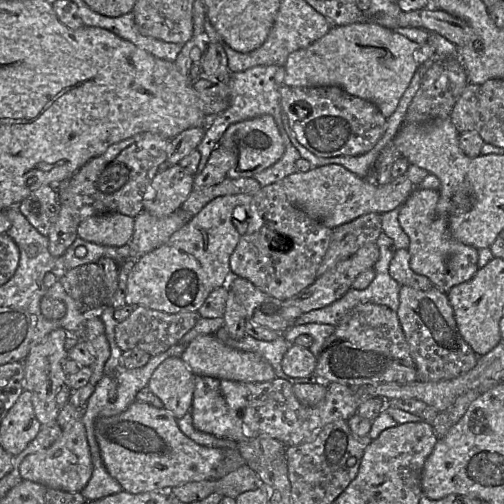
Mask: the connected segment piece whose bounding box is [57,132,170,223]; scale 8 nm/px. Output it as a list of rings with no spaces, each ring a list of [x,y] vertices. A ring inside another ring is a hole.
[[[143,132],[112,144],[67,182],[57,185],[60,209],[68,211],[78,223],[104,213],[120,213],[135,218],[143,210],[143,199],[151,180],[160,167],[166,166],[169,141],[157,134]]]

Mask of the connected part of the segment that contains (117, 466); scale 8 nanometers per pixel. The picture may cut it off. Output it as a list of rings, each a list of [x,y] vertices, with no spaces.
[[[137,400],[118,415],[98,418],[95,422],[95,437],[108,473],[119,482],[123,491],[131,494],[165,492],[172,497],[169,490],[173,487],[188,482],[218,480],[246,464],[235,449],[212,448],[197,444],[182,433],[177,425],[177,419],[170,411]]]

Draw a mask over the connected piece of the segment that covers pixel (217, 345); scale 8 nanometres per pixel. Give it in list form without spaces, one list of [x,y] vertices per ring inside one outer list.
[[[200,335],[192,340],[181,355],[182,361],[195,374],[238,382],[268,382],[276,378],[272,366],[259,354],[231,348],[215,335]]]

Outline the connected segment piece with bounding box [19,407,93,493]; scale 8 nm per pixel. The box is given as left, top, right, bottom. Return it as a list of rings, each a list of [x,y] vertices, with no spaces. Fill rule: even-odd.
[[[85,407],[77,408],[73,418],[62,429],[61,436],[48,448],[26,456],[20,464],[22,480],[31,481],[52,489],[69,493],[80,493],[89,482],[93,464],[83,424]]]

